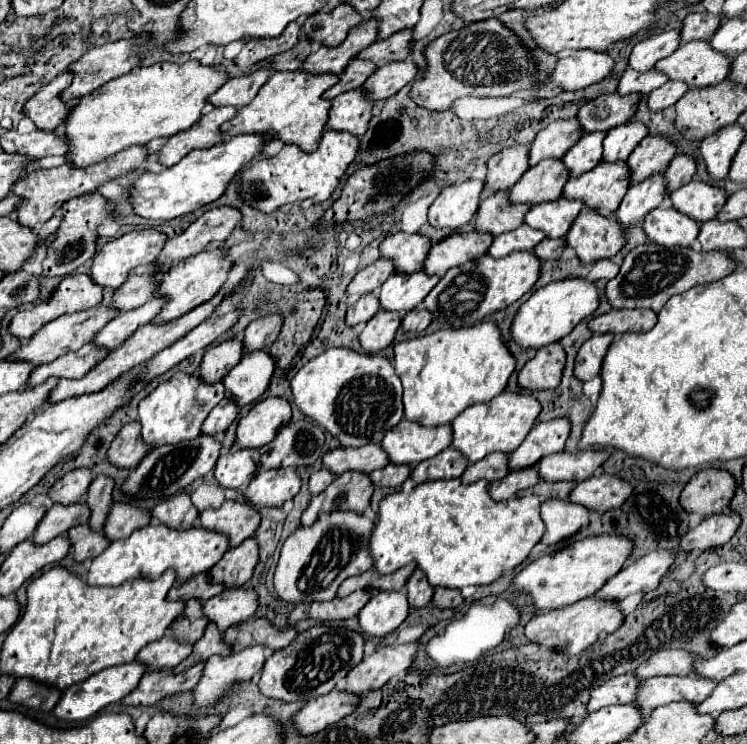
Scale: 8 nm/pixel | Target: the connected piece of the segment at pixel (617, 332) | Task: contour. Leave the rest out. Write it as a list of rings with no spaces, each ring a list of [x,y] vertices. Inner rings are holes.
[[[612,309],[604,315],[598,315],[588,321],[588,327],[596,335],[612,333],[614,337],[624,335],[626,331],[646,333],[654,327],[656,313],[650,309]]]

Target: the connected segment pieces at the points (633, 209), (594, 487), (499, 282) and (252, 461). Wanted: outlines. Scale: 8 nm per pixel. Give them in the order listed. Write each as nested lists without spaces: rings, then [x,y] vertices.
[[[662,173],[648,177],[646,181],[628,189],[620,207],[616,209],[616,221],[622,229],[630,229],[634,223],[642,221],[654,207],[666,199],[666,183]]]
[[[598,475],[590,477],[570,493],[570,501],[578,503],[590,511],[604,513],[610,509],[618,509],[632,493],[632,487],[618,479],[615,475]]]
[[[516,251],[502,259],[494,259],[490,255],[482,255],[476,261],[450,269],[438,285],[426,295],[422,305],[432,313],[436,325],[440,329],[446,327],[466,327],[476,325],[484,317],[506,309],[514,301],[518,301],[524,293],[528,293],[540,275],[540,261],[532,251]]]
[[[240,449],[222,455],[216,463],[214,477],[224,489],[240,489],[250,483],[258,469],[258,451],[256,449]]]

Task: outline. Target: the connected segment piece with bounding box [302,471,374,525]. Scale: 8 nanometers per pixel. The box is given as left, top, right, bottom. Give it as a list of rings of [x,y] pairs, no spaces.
[[[348,471],[334,479],[330,487],[326,487],[320,495],[314,495],[308,509],[302,515],[302,525],[312,525],[316,523],[320,511],[330,513],[330,511],[358,511],[364,513],[370,505],[372,497],[372,483],[368,475]]]

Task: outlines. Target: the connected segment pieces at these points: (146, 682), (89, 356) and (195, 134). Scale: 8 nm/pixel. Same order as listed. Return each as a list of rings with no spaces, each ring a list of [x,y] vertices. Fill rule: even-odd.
[[[196,663],[194,667],[190,667],[188,671],[180,673],[180,675],[172,675],[172,673],[164,673],[164,671],[152,671],[146,673],[138,687],[126,695],[122,699],[124,705],[134,705],[134,707],[152,707],[158,705],[162,699],[172,697],[176,693],[184,693],[184,691],[192,691],[200,679],[200,673],[204,669],[204,663]]]
[[[88,343],[88,345],[84,345],[82,349],[78,349],[78,351],[70,351],[70,353],[62,355],[62,357],[54,359],[52,363],[46,363],[46,365],[36,367],[36,369],[32,371],[30,381],[28,381],[26,387],[40,385],[40,383],[44,383],[48,377],[52,377],[52,375],[54,375],[54,377],[64,377],[64,379],[80,379],[82,375],[86,375],[86,371],[90,371],[90,367],[94,367],[94,363],[98,363],[98,359],[104,359],[106,353],[110,353],[110,351],[106,351],[104,347],[94,347],[94,343]]]
[[[214,107],[212,111],[202,115],[202,119],[190,129],[180,131],[172,135],[172,139],[168,139],[168,143],[160,151],[160,163],[172,167],[194,149],[206,149],[222,143],[224,135],[220,131],[220,125],[224,121],[230,121],[236,113],[236,107]]]

